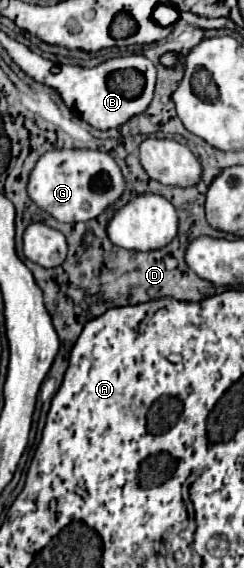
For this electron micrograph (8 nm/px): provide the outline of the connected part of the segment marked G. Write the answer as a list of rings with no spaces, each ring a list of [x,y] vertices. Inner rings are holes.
[[[65,150],[45,152],[29,174],[29,198],[59,222],[81,222],[97,218],[109,204],[123,194],[123,176],[117,162],[101,150]]]

